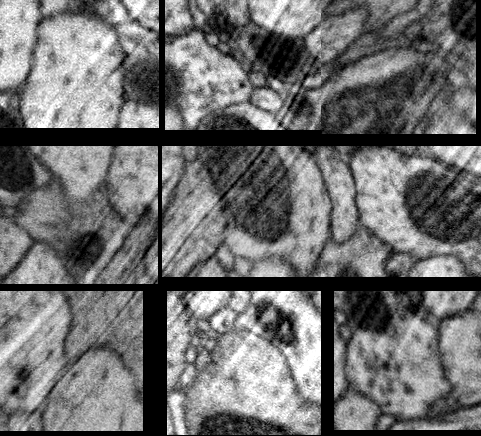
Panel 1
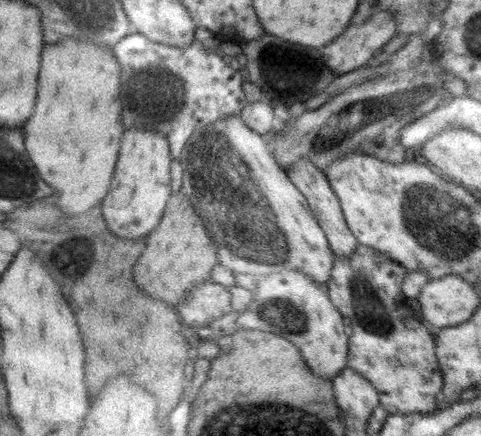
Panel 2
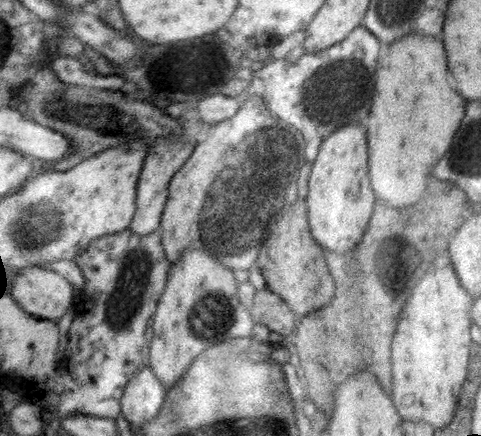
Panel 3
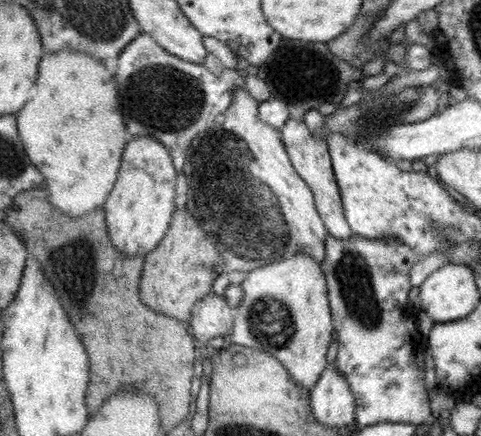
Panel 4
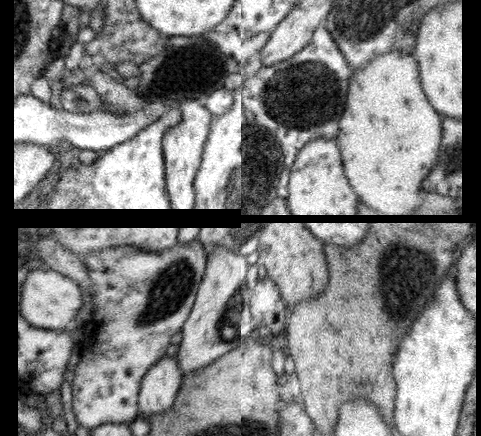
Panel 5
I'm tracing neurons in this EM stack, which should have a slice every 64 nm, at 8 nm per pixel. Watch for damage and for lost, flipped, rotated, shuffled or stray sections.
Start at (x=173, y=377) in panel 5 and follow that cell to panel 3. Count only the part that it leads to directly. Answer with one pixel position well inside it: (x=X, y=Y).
(x=140, y=401)

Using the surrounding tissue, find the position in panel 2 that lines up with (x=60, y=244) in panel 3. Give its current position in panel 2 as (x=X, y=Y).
(x=420, y=246)

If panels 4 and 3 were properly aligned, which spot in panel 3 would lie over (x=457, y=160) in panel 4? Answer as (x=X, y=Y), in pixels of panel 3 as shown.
(x=7, y=163)

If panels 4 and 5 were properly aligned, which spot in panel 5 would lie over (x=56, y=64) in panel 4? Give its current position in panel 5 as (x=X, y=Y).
(x=401, y=60)

